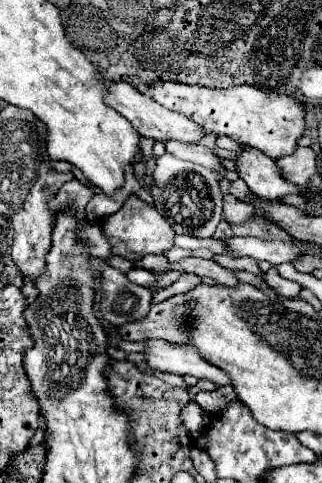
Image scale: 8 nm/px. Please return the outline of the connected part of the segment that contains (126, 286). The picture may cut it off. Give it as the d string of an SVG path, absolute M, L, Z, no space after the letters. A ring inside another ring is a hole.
M104 267L102 275L102 317L120 327L144 319L150 311L152 291L134 285L126 275L114 267Z

